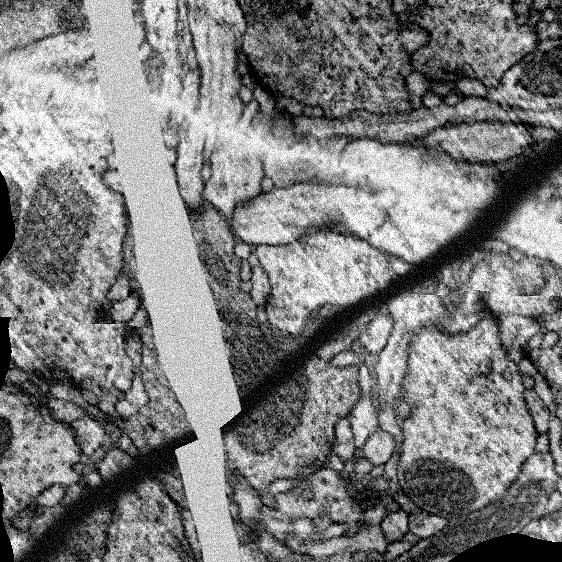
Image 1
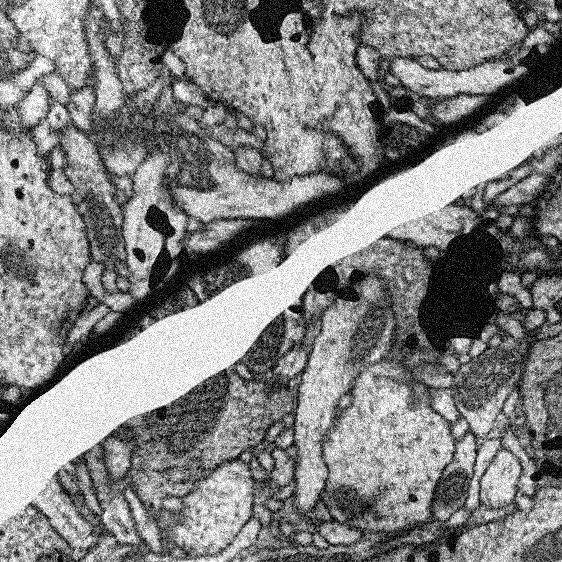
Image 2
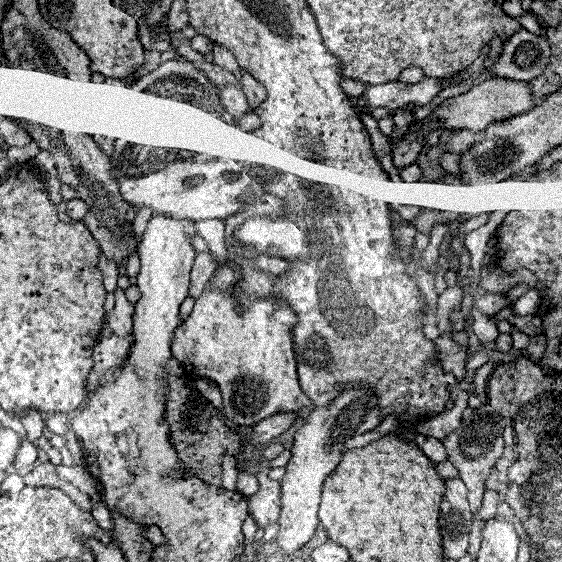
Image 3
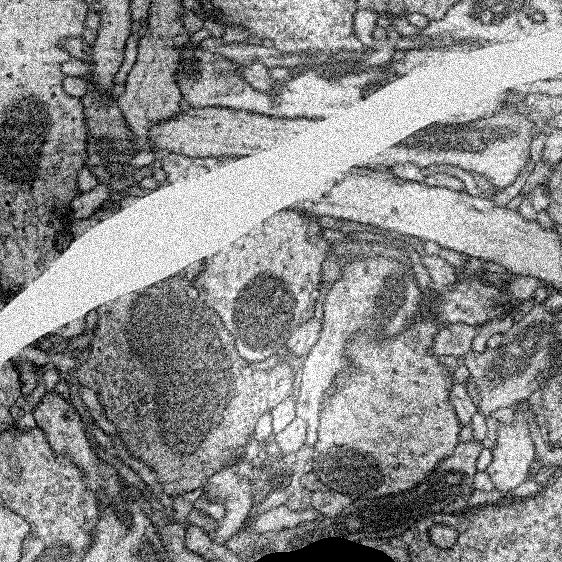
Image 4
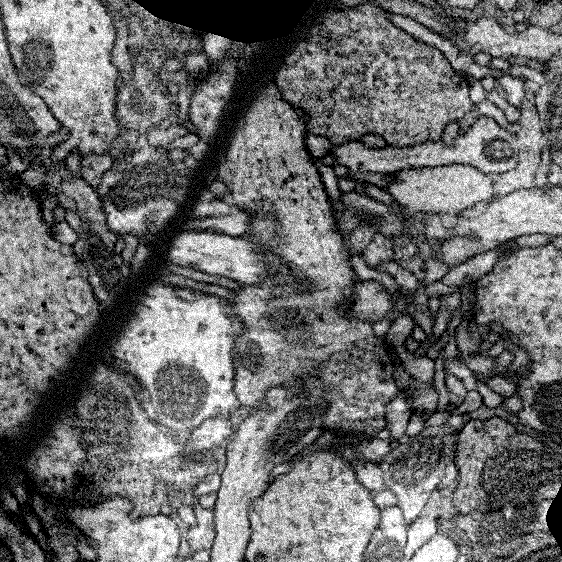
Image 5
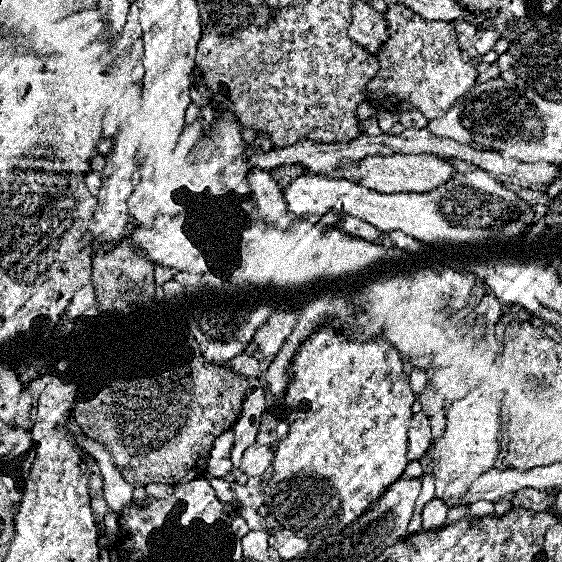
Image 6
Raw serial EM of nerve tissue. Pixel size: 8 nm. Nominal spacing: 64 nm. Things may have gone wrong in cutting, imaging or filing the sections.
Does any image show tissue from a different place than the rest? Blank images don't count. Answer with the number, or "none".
none

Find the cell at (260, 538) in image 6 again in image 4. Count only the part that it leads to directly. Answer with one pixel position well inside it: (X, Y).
(303, 501)

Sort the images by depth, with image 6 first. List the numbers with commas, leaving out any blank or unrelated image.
6, 1, 4, 2, 5, 3

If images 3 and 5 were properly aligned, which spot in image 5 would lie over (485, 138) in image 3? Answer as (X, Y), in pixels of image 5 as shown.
(452, 222)

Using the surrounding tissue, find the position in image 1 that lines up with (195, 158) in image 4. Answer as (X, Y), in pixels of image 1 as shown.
(283, 246)

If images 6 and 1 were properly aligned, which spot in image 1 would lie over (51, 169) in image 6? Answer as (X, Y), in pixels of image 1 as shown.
(73, 172)

